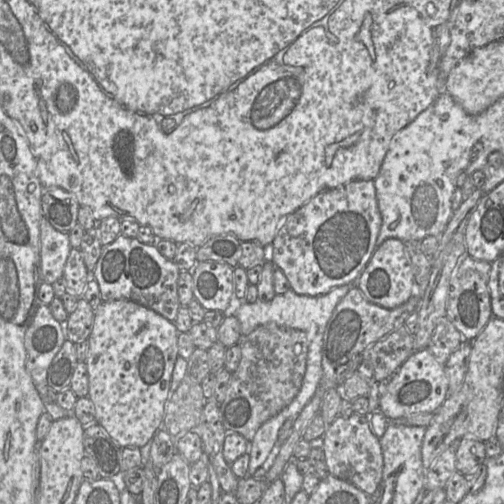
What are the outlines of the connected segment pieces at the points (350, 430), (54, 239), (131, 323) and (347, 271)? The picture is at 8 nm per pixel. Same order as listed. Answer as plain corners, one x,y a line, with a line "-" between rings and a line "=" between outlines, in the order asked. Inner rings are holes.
357,413
349,417
339,415
327,426
323,439
324,461
329,473
371,496
381,482
384,462
380,438
372,430
370,415
=
42,216
40,222
40,280
54,283
63,278
65,264
72,249
67,232
56,230
=
119,299
102,301
95,309
94,322
91,334
89,335
88,351
85,364
88,371
88,398
94,406
95,422
97,422
120,446
147,449
156,432
162,428
165,404
169,397
169,389
173,369
178,355
178,334
174,321
169,321
159,313
131,300
=
374,180
344,183
320,193
290,214
277,230
268,251
268,259
275,268
284,272
291,289
300,295
318,296
342,285
357,285
360,274
377,247
381,224

